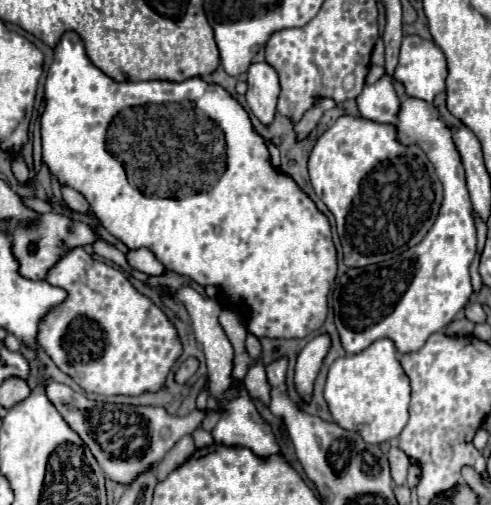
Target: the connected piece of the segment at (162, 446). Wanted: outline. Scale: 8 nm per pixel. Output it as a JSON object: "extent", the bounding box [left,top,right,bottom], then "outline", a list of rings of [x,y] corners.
{"extent":[38,375,208,483],"outline":[[[38,375],[38,381],[44,383],[46,397],[52,401],[52,405],[56,405],[64,421],[88,445],[106,477],[118,483],[132,483],[138,473],[146,471],[152,465],[158,465],[180,437],[192,433],[196,427],[200,427],[204,417],[208,417],[208,413],[202,409],[194,409],[188,417],[182,419],[168,415],[162,407],[134,407],[114,403],[104,405],[90,401],[86,395],[76,393],[68,385],[58,383],[46,375]]]}

